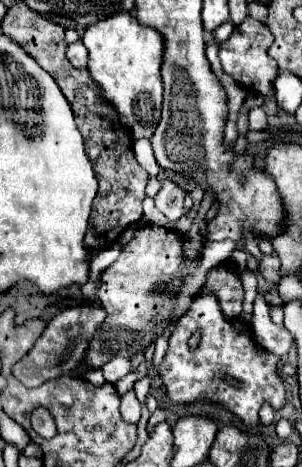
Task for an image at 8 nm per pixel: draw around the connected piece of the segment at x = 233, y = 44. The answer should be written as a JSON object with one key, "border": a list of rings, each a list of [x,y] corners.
{"border":[[[247,16],[241,22],[241,26],[231,34],[231,38],[225,40],[219,46],[219,60],[221,60],[223,72],[229,74],[245,90],[257,92],[257,94],[263,94],[263,96],[271,96],[273,94],[273,82],[279,74],[277,62],[273,58],[269,58],[269,54],[267,54],[271,44],[273,44],[271,30],[263,22]]]}

